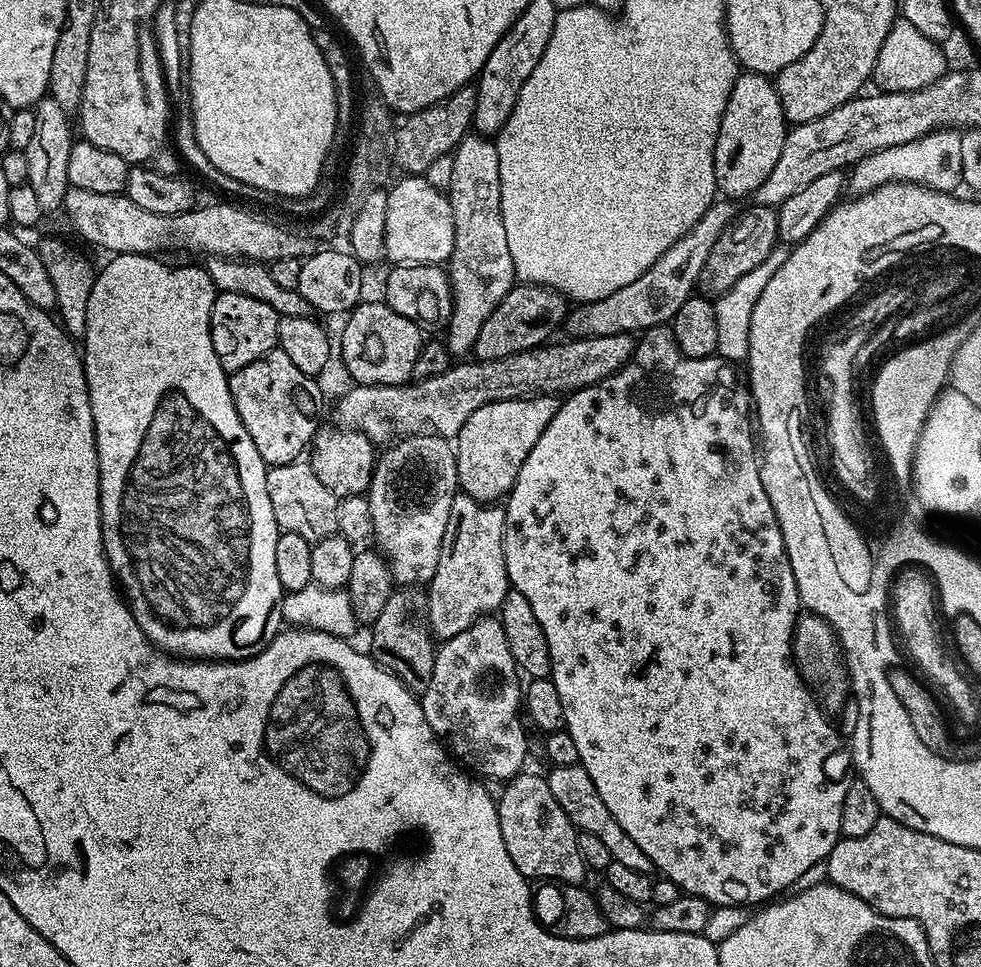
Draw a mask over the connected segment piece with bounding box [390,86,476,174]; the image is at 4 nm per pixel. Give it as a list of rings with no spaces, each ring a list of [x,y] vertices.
[[[475,87],[460,88],[438,104],[431,104],[417,112],[403,117],[404,125],[397,127],[394,132],[394,143],[390,148],[390,156],[396,159],[396,164],[404,174],[423,174],[436,161],[456,151],[462,138],[469,135],[474,118],[476,105]]]

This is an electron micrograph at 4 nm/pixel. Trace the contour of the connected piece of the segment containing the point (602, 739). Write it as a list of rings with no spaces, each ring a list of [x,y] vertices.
[[[659,324],[653,328],[643,329],[636,340],[636,348],[632,357],[613,376],[608,376],[588,388],[579,388],[571,393],[568,400],[557,407],[554,418],[546,430],[542,430],[542,438],[534,442],[534,450],[526,454],[526,462],[522,462],[522,470],[518,470],[518,478],[511,492],[506,497],[504,508],[504,553],[506,554],[506,574],[508,583],[515,591],[521,592],[534,609],[534,618],[538,618],[542,626],[542,634],[546,634],[546,646],[550,646],[550,662],[552,675],[550,679],[558,686],[558,694],[562,698],[562,711],[565,712],[564,728],[574,738],[574,746],[578,746],[579,764],[590,774],[590,782],[594,782],[594,790],[598,790],[598,798],[606,802],[606,810],[614,814],[618,826],[638,842],[642,854],[650,858],[653,869],[663,879],[673,880],[681,893],[689,896],[701,896],[713,906],[717,905],[759,905],[771,901],[781,894],[787,893],[795,885],[796,880],[810,866],[819,860],[827,861],[830,850],[842,839],[840,823],[842,822],[842,798],[848,789],[847,783],[835,784],[828,780],[824,773],[824,763],[836,752],[840,744],[840,736],[832,729],[833,722],[818,703],[811,687],[805,683],[793,660],[792,639],[796,632],[797,617],[801,615],[802,605],[798,586],[794,582],[794,570],[788,561],[786,546],[782,538],[782,530],[778,526],[778,518],[774,514],[774,506],[770,506],[770,498],[766,498],[766,490],[762,486],[758,448],[754,443],[754,420],[750,415],[750,396],[745,385],[740,385],[731,363],[720,359],[719,355],[706,358],[686,358],[678,350],[678,342],[674,338],[668,324]]]

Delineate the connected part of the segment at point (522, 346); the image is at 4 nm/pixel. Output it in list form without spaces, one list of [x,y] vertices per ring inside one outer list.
[[[519,282],[512,285],[512,289],[494,306],[494,314],[486,318],[486,323],[482,325],[482,330],[478,334],[478,342],[474,349],[474,356],[477,361],[481,360],[501,360],[507,356],[513,356],[519,352],[529,352],[532,348],[539,348],[553,339],[552,331],[556,327],[565,323],[570,311],[570,301],[567,296],[563,296],[558,290],[547,288],[541,284],[521,284]]]

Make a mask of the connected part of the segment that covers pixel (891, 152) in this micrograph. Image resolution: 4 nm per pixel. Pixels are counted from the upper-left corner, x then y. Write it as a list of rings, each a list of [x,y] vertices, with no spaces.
[[[938,128],[928,135],[918,138],[914,142],[906,142],[902,146],[890,146],[886,150],[878,150],[866,158],[862,158],[851,169],[850,188],[853,193],[863,194],[873,192],[875,188],[881,188],[884,184],[903,182],[906,184],[918,184],[925,188],[933,188],[935,192],[955,193],[956,187],[964,184],[962,178],[962,135],[959,131],[950,128]]]

